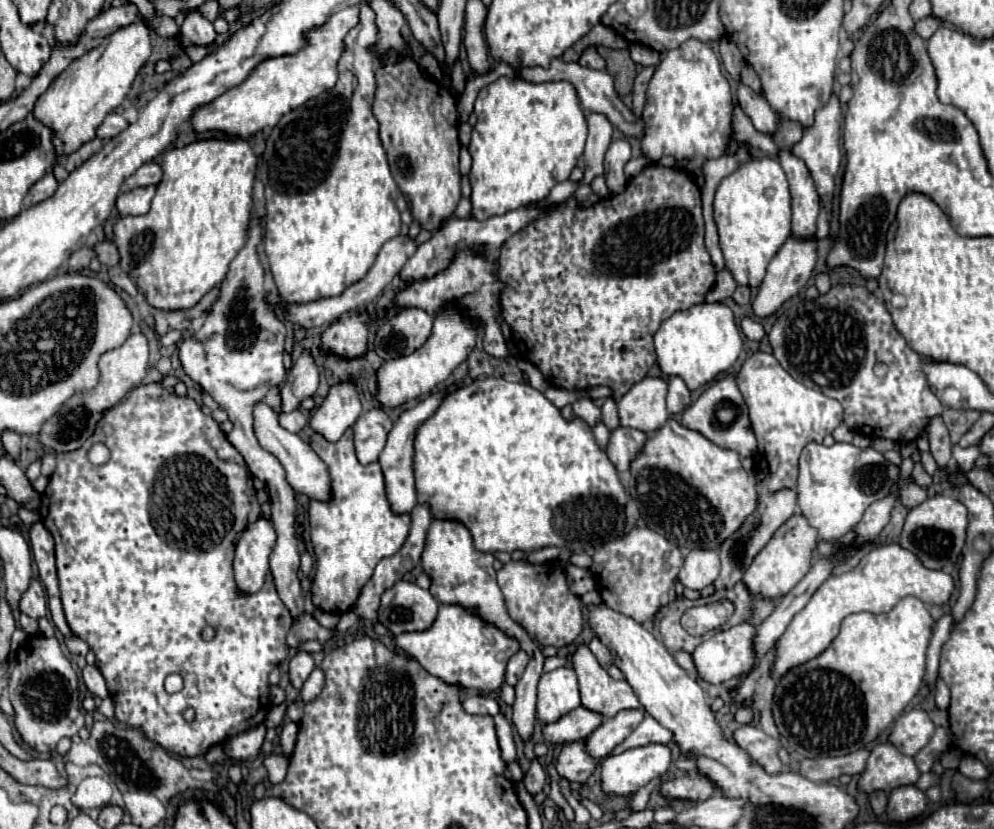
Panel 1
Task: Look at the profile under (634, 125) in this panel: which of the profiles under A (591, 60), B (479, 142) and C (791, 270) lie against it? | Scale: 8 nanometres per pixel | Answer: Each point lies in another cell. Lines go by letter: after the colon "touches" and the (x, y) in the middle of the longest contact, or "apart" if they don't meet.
A: touches (590, 67)
B: touches (557, 81)
C: apart

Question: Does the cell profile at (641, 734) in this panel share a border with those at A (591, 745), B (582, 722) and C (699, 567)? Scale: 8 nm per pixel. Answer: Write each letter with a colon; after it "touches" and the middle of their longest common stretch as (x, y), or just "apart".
A: touches (628, 734)
B: apart
C: apart

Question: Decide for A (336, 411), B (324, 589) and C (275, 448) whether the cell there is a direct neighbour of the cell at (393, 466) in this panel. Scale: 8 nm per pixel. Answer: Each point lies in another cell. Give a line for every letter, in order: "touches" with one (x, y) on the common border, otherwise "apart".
A: apart
B: touches (386, 494)
C: apart

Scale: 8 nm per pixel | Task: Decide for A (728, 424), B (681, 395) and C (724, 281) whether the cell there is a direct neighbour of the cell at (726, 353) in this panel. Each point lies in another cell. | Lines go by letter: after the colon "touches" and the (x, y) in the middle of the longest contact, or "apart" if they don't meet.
A: touches (710, 384)
B: touches (682, 381)
C: touches (712, 303)

